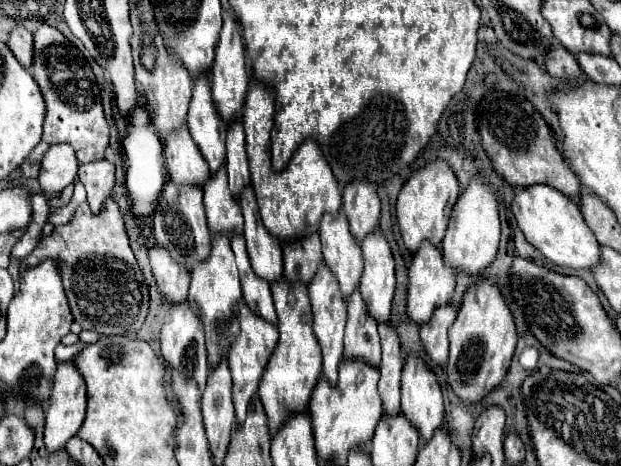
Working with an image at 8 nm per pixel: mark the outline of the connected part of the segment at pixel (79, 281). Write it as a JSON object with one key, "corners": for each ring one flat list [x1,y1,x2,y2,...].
{"corners":[[111,197,105,199,105,203,97,215,91,213,87,203,81,203,75,209,71,223,55,227,53,233,43,237,37,243,37,247,33,249,33,253,27,255,19,263,19,273,25,273,27,267,41,265,45,259,55,259,61,281,63,281,65,295,69,299,73,319,81,325,81,329,93,329,99,335,125,335,125,337,137,335,137,331,141,329,141,325,147,317,149,291,147,291,147,285,143,281,143,275,137,273,139,267,137,267,137,259,133,257,133,251,129,247,129,239,127,239,127,233,123,227,123,213,119,211,117,203]]}

